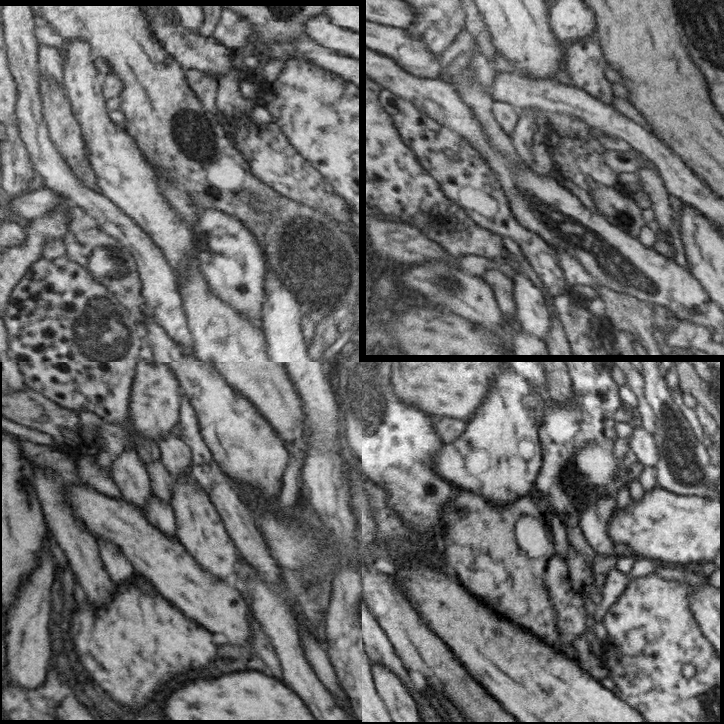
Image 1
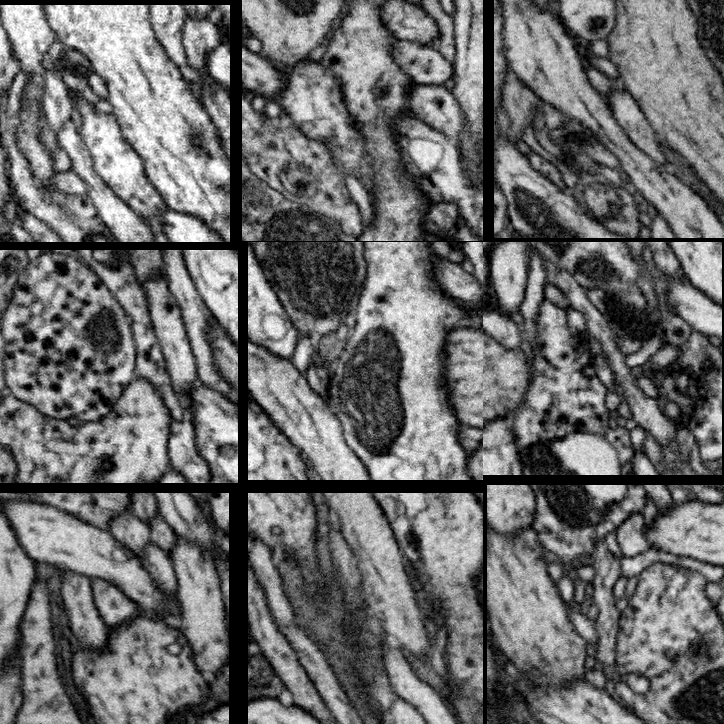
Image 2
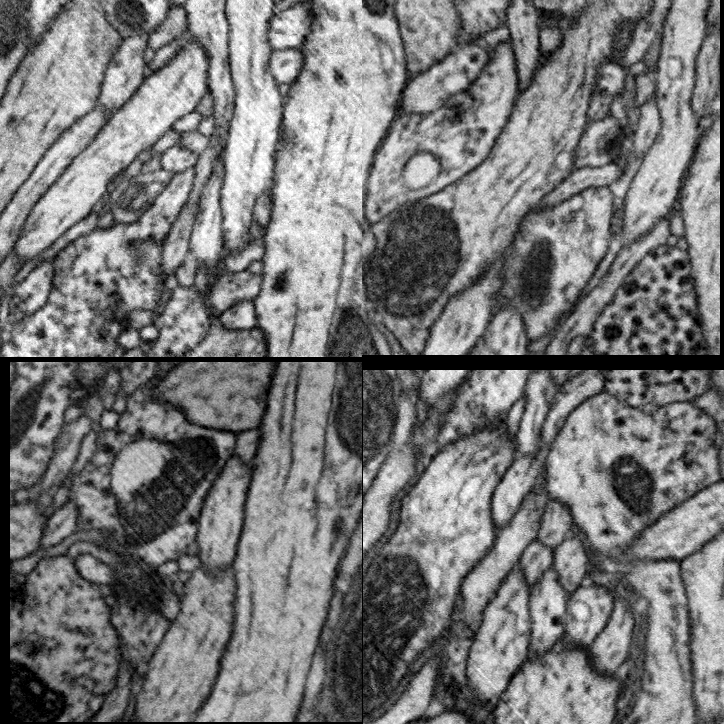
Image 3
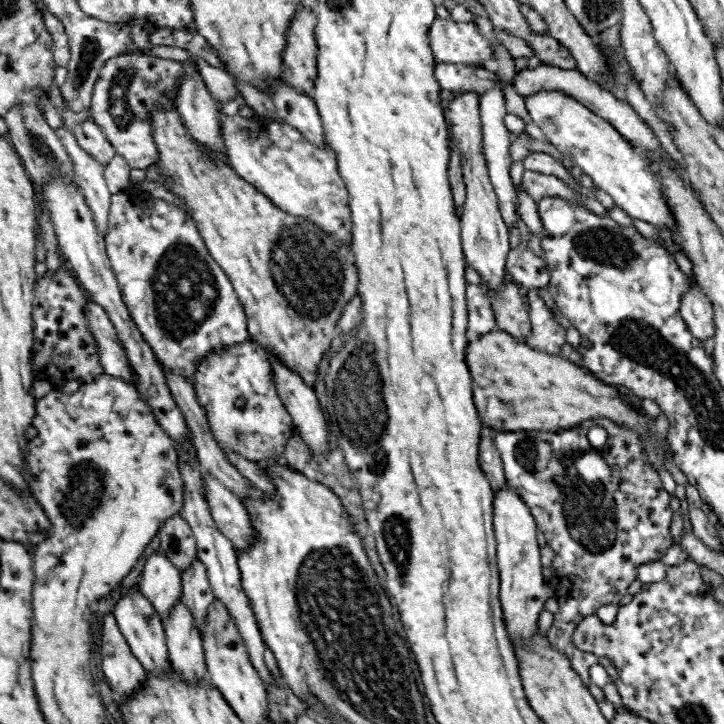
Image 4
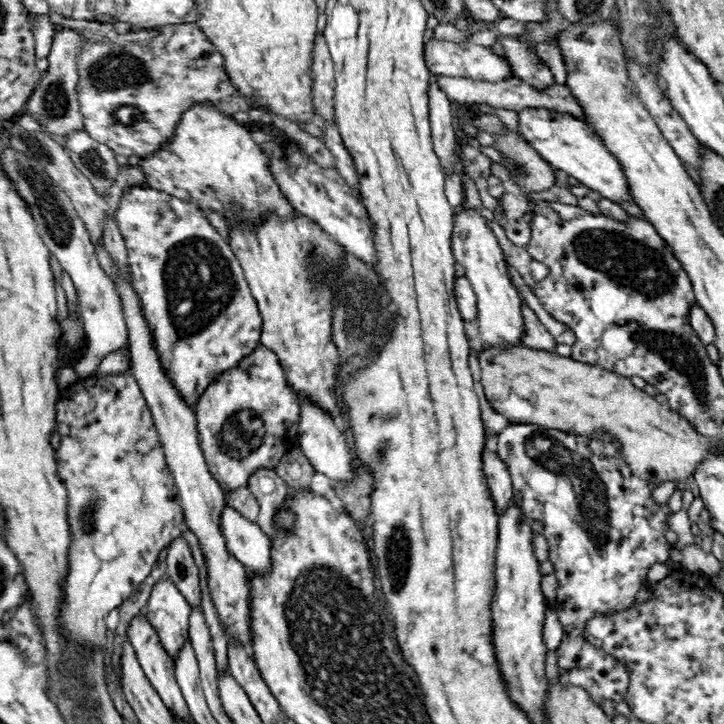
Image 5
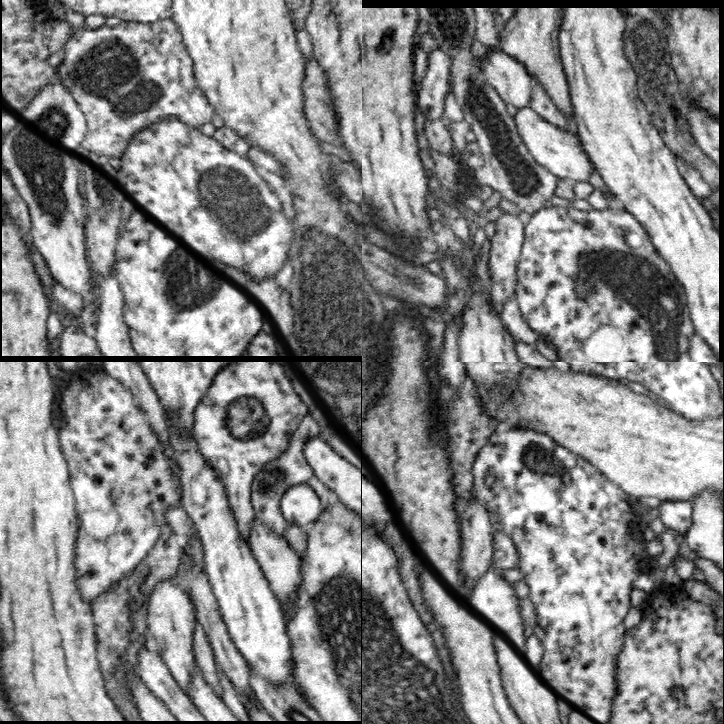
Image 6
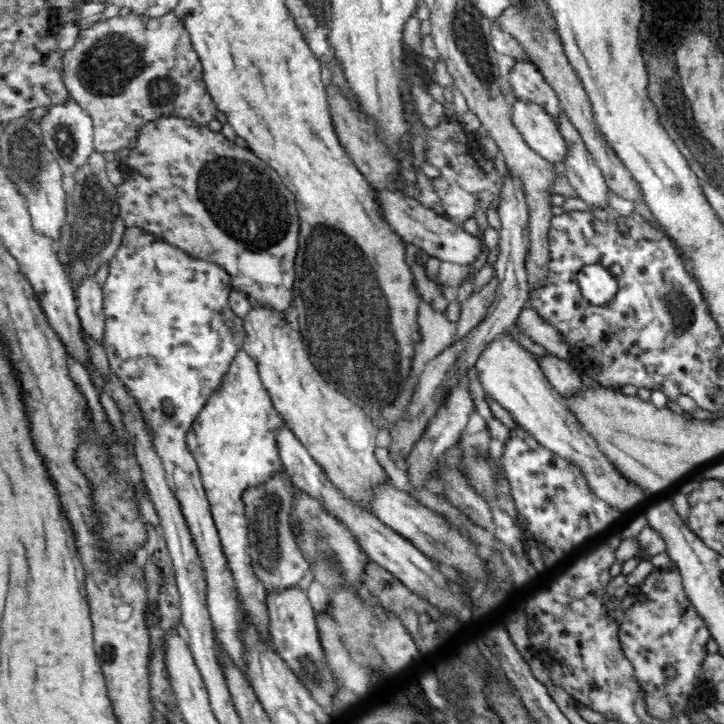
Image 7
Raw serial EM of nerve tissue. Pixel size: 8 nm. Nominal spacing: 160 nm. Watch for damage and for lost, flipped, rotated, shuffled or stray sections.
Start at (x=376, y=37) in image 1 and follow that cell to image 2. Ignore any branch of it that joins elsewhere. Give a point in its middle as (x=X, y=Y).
(x=422, y=63)

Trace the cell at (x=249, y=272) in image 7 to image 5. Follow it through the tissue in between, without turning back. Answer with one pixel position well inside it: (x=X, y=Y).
(x=213, y=164)

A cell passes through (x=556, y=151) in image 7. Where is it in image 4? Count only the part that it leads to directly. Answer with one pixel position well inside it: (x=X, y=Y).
(x=616, y=168)

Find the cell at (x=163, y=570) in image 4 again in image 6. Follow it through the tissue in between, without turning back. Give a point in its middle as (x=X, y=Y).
(x=170, y=617)

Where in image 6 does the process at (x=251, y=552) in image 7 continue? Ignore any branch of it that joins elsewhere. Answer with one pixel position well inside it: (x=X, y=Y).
(x=289, y=469)

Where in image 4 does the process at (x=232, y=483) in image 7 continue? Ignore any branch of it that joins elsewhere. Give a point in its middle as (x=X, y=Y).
(x=234, y=385)

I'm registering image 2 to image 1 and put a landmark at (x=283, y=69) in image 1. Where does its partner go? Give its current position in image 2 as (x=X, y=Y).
(x=294, y=67)

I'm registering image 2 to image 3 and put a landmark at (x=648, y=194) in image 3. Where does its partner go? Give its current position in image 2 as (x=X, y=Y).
(x=60, y=205)

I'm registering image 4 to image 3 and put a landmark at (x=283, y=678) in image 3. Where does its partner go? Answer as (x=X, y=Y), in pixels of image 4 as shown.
(x=449, y=680)

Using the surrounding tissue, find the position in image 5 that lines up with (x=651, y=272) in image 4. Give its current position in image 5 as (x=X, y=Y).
(x=652, y=272)

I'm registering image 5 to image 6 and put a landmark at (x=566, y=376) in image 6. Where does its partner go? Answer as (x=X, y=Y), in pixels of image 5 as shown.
(x=576, y=368)

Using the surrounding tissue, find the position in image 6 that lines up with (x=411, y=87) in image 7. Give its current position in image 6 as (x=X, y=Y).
(x=398, y=95)

